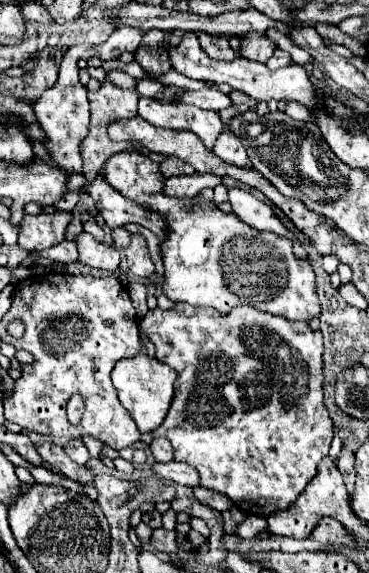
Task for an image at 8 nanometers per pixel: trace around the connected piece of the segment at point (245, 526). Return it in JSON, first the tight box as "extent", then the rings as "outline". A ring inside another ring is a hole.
{"extent":[237,514,267,539],"outline":[[[254,514],[246,515],[246,518],[240,526],[238,526],[237,534],[244,539],[254,538],[256,534],[267,528],[266,518],[262,516],[254,516]]]}

